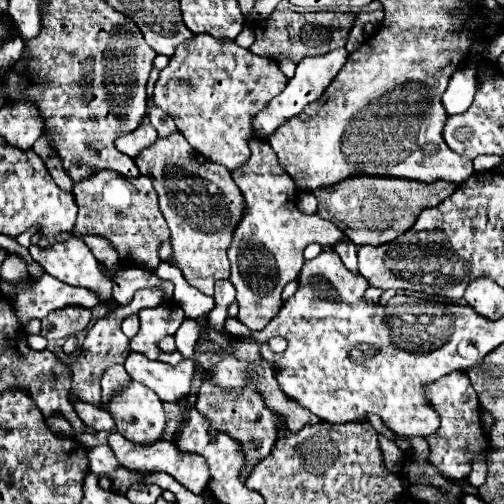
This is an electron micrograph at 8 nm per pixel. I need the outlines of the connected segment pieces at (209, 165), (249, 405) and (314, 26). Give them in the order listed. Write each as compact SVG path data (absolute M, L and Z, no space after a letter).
M180 131L166 139L158 139L152 147L144 149L140 157L136 157L136 165L142 175L152 179L160 211L172 231L172 265L182 271L184 279L192 287L204 295L212 295L214 283L222 279L220 275L230 275L226 249L236 223L240 223L244 215L244 197L240 197L230 171L200 155L194 147L190 147Z
M208 373L198 391L196 409L210 421L216 431L226 433L228 437L240 443L242 453L246 457L246 463L240 469L240 481L246 483L250 471L254 471L254 467L272 451L272 445L276 443L276 419L272 419L272 411L264 407L264 399L256 393L254 383L248 383L244 389L220 389L212 383L212 375Z
M274 11L268 21L254 23L254 35L256 41L250 47L252 53L280 61L290 59L294 63L300 63L304 57L310 55L322 55L332 49L344 47L348 41L348 33L354 27L356 13L334 13L334 11L322 11L322 13L294 13L294 11Z

